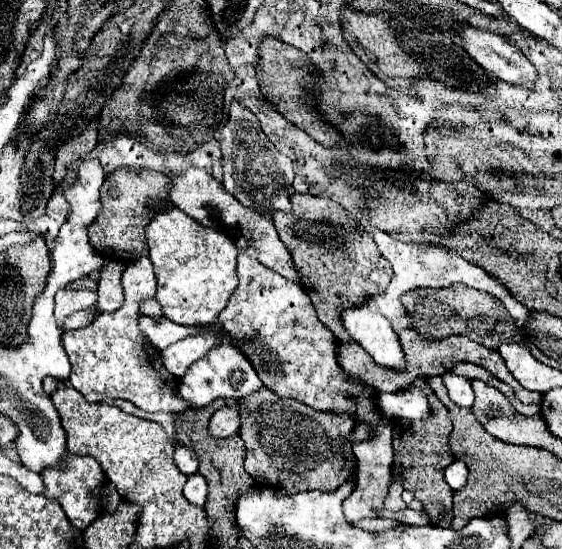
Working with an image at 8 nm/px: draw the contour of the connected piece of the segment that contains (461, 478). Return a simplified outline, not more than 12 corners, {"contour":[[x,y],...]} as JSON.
{"contour":[[463,462],[447,466],[445,480],[453,490],[467,484]]}

